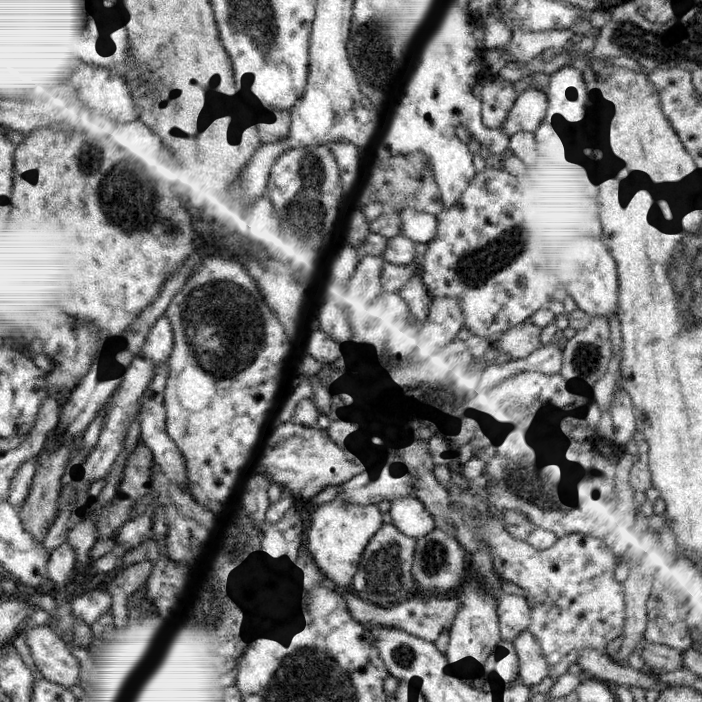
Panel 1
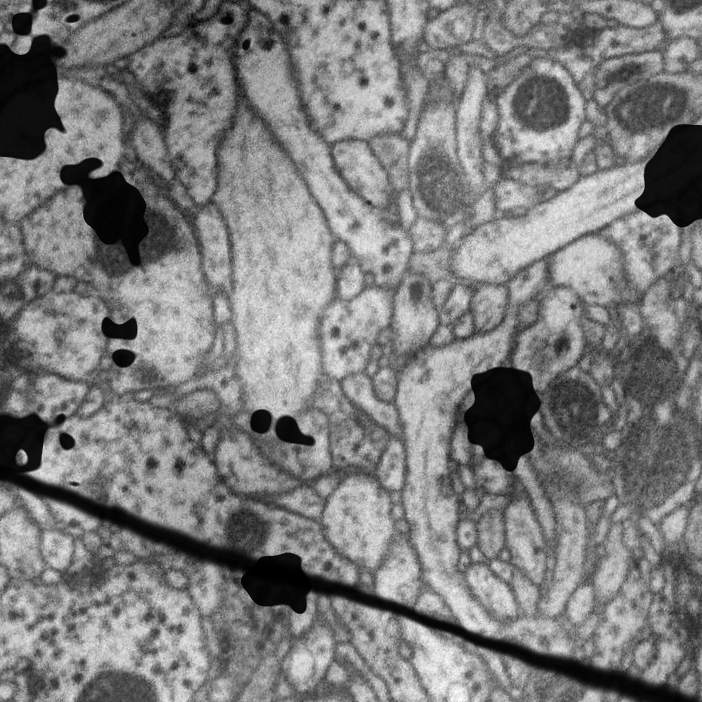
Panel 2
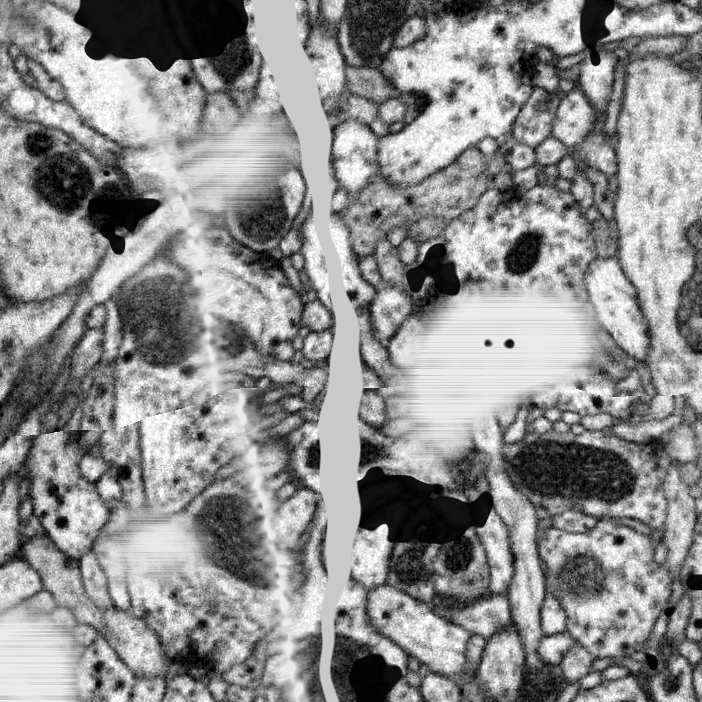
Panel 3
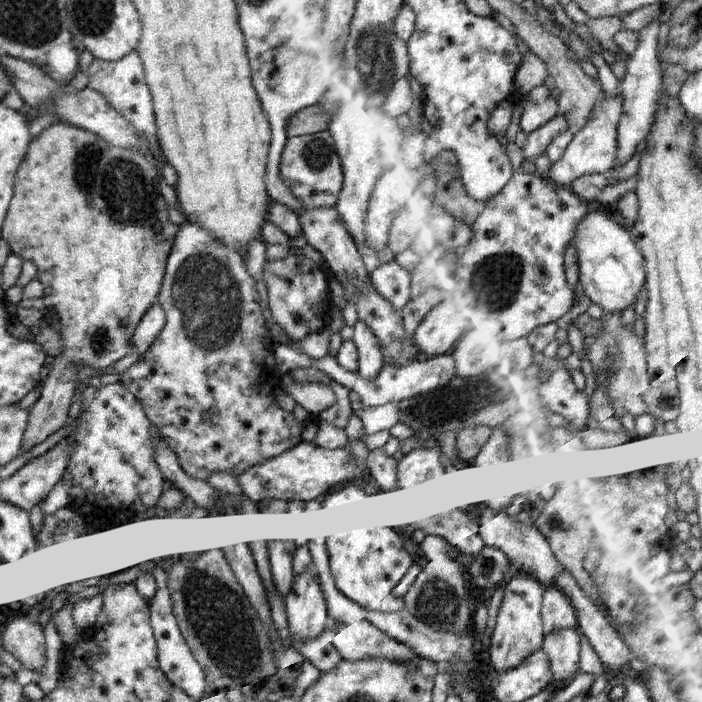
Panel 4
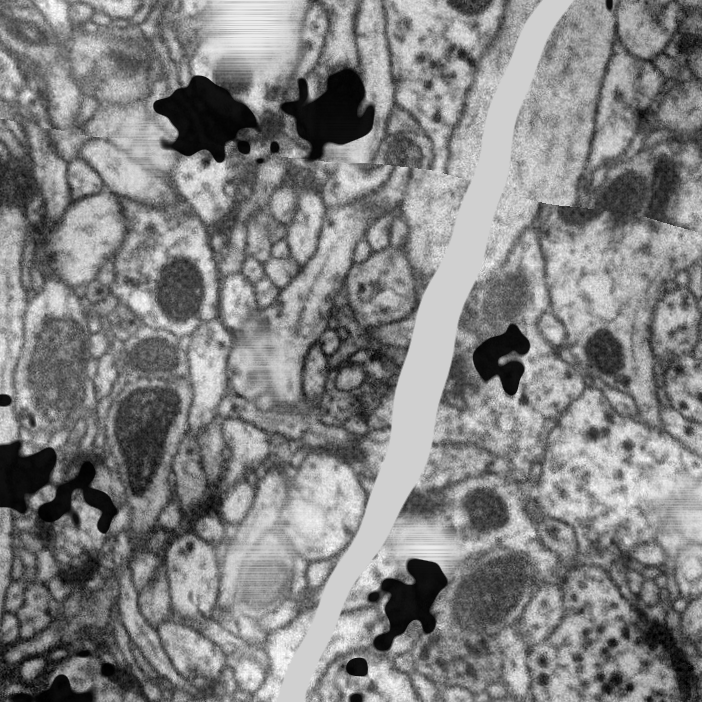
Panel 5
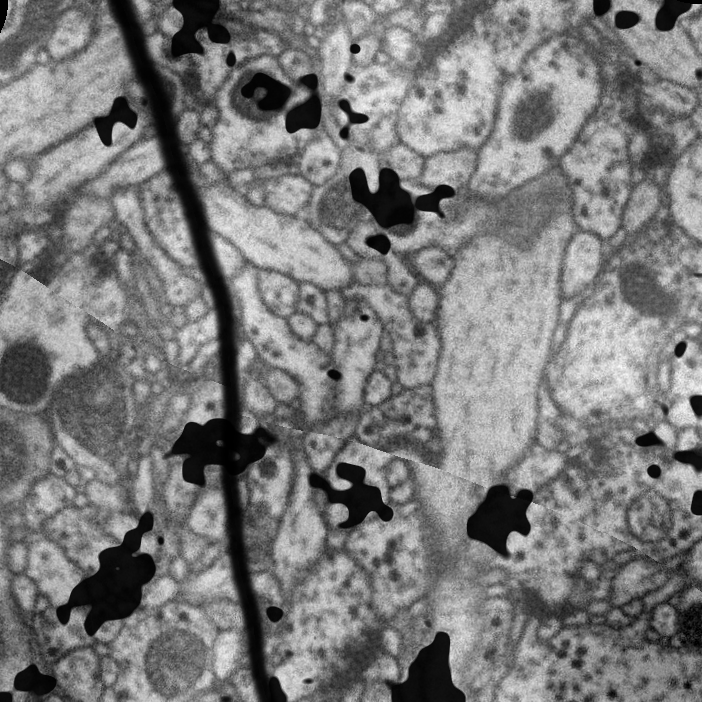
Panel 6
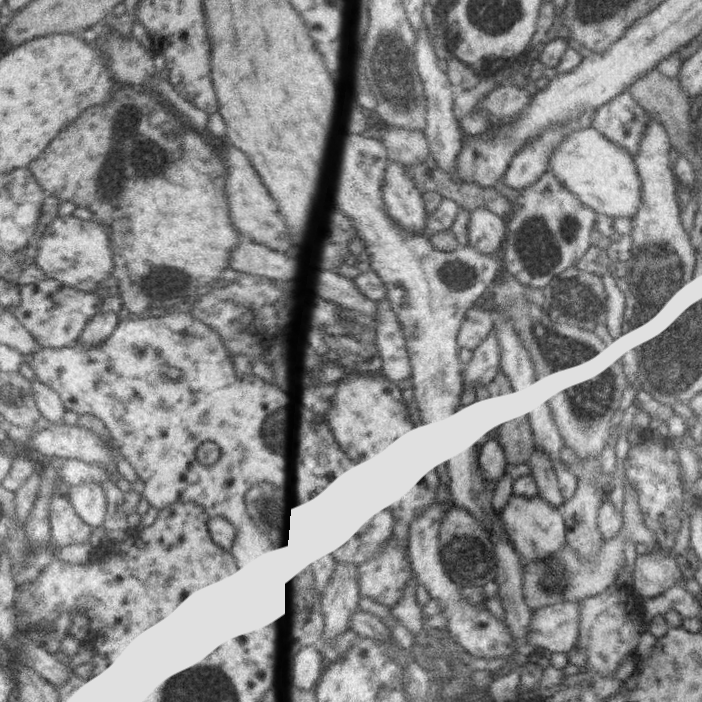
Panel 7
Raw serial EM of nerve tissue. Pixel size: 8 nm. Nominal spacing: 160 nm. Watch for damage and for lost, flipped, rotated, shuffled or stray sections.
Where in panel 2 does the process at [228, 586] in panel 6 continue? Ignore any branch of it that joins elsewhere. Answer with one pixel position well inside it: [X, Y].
[430, 389]

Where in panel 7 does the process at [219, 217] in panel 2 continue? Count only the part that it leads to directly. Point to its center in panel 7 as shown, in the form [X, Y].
[256, 215]

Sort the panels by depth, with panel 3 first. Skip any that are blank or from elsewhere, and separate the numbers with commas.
3, 1, 4, 5, 7, 2, 6

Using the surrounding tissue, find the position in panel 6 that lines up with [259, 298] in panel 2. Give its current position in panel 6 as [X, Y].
[523, 324]

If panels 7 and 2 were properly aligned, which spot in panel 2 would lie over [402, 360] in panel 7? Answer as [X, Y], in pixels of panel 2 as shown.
[394, 468]

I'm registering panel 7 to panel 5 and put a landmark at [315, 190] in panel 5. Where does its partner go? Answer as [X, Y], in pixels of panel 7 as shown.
[378, 133]

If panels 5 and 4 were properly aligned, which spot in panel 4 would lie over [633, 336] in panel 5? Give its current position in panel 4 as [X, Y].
[78, 332]

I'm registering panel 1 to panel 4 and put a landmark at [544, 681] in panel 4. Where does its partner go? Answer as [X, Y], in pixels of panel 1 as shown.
[509, 666]

